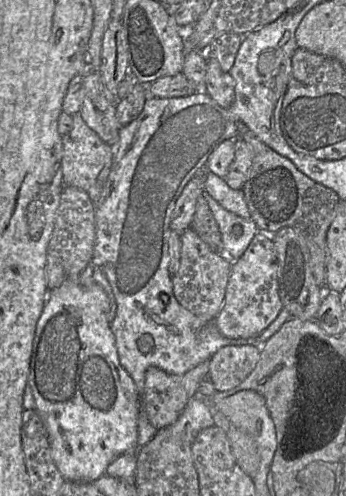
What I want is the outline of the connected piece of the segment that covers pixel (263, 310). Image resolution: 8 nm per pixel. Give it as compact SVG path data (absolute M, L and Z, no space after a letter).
M258 230L243 255L232 261L223 306L215 318L220 333L231 339L256 339L283 308L277 285L277 255L271 234Z

